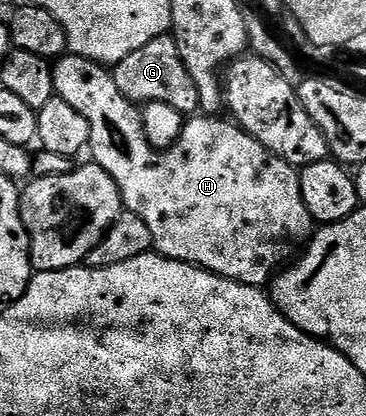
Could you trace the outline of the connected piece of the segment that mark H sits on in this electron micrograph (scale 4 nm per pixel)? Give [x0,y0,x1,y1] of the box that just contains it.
[52,52,315,288]

